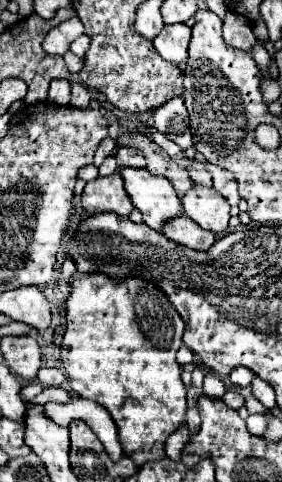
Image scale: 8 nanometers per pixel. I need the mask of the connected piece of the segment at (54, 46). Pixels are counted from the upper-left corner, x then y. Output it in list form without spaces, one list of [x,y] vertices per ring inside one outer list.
[[[71,16],[69,20],[61,22],[61,26],[55,26],[53,30],[49,30],[49,34],[43,40],[43,48],[49,54],[59,54],[63,56],[69,50],[69,44],[79,38],[83,34],[83,22],[75,16]]]

